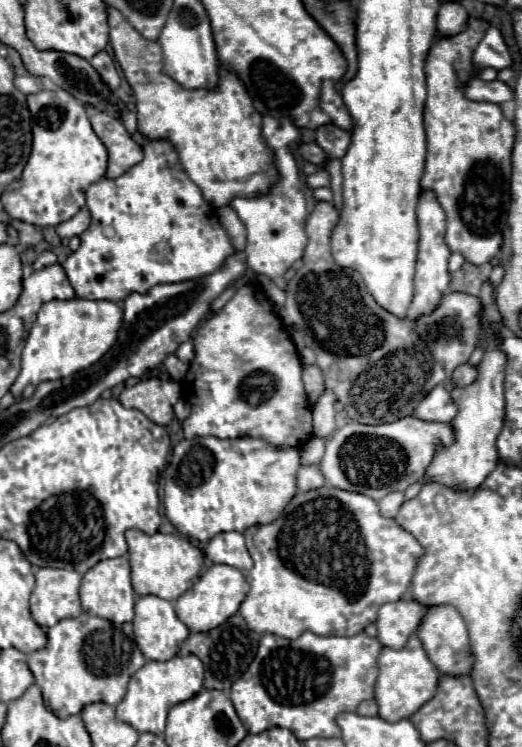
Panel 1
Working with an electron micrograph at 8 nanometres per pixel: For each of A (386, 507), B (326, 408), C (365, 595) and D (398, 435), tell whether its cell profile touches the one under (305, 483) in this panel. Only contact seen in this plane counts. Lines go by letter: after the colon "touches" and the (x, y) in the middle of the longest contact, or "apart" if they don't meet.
A: apart
B: apart
C: touches (311, 489)
D: touches (323, 476)

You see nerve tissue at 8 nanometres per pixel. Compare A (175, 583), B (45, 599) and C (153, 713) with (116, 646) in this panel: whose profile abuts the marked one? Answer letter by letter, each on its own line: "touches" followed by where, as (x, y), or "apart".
A: apart
B: touches (63, 618)
C: touches (129, 681)

